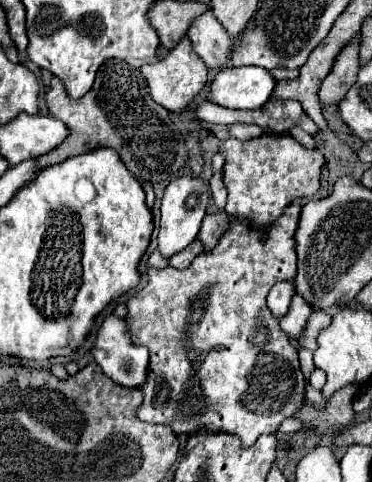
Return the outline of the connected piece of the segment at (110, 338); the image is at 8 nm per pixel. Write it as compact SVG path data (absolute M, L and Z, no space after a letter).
M115 315L103 319L95 335L91 355L101 365L103 373L107 373L113 381L119 381L127 387L143 385L149 353L145 347L135 347L131 343L123 319Z

